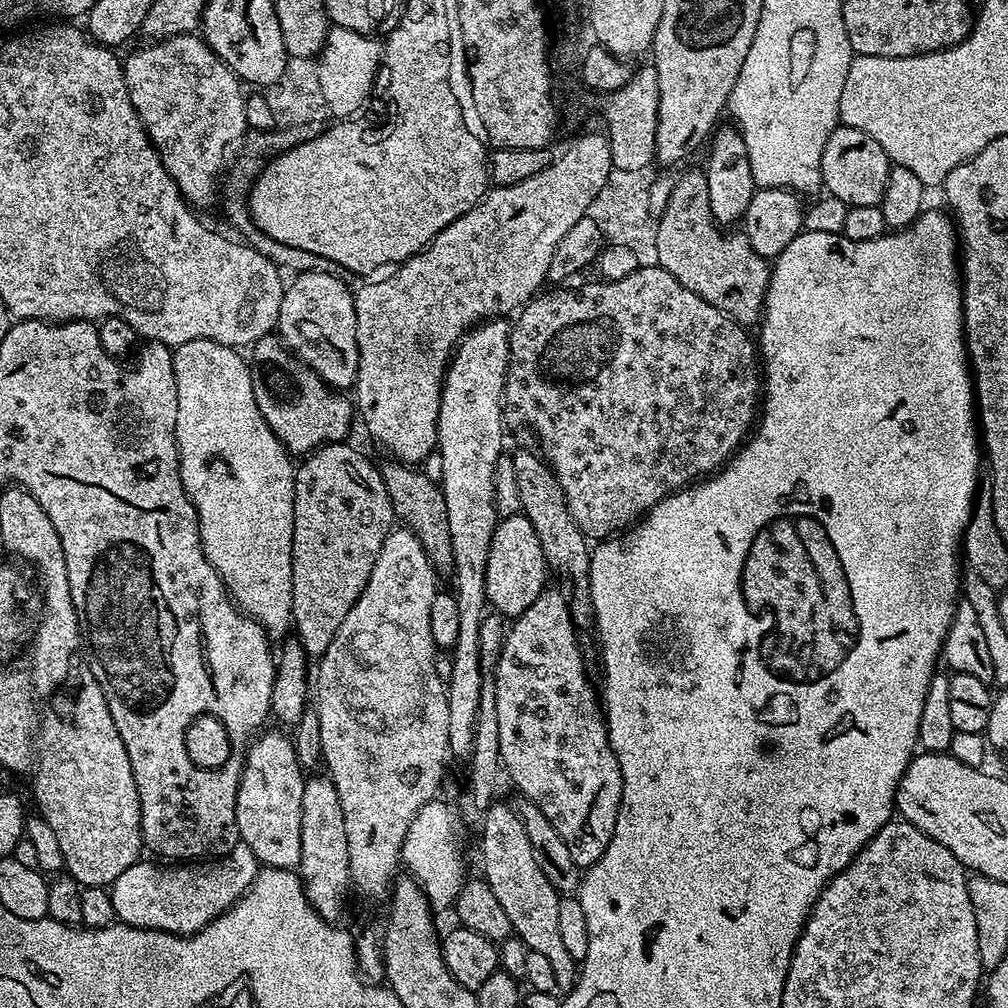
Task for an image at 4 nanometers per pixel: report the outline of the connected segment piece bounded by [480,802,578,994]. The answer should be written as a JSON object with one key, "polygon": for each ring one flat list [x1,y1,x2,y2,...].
{"polygon":[[493,802,488,811,483,813,482,820,484,820,484,833,480,836,480,856,484,859,483,879,487,880,490,890,494,890,494,898,498,898,502,910,506,910,506,918,510,918,513,933,529,950,538,954,546,954,546,958,554,969,554,982,557,989,564,994,571,992,576,985,578,962,570,958,566,945,562,943,562,934,558,931,558,906,562,899,561,893,556,892,554,886,546,880,545,874,534,859,523,822,519,820,516,809,511,803]]}

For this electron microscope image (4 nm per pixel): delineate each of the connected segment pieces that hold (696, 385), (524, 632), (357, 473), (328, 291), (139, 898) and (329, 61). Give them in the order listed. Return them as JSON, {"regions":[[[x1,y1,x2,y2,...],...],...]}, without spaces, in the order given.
{"regions":[[[659,266,638,267,624,278,599,283,584,284,577,292,545,291,533,296,519,309,508,333,512,351,510,376,514,384,516,380,516,405,513,408,511,405,511,419,513,416,518,423,536,431,540,439,539,455,544,457,558,478,574,522,585,536,596,542,615,537,621,530,635,525,665,496,723,468,735,456,740,445,749,439,762,404,762,368,758,363,758,348,753,337,752,340,748,337,749,329,745,325,731,320,722,314,722,310,710,306,710,302,686,290,682,282]],[[545,590,522,615,515,617,515,619,511,621,510,627,507,629,504,644,501,646,500,661,497,664,496,708,498,712,500,763,503,771,506,773,506,776,508,772,509,778,516,783,516,788,520,791,519,795,523,797,523,799,532,802,534,806,542,810,542,814,549,819,550,825,554,826,559,837,562,838,562,842,564,842,567,849,570,850,570,855,578,868,580,870,586,870,594,862,598,862,598,858,602,858,606,846,610,846,610,838,614,834,614,822,618,818,624,783,622,782,620,763,608,741,608,725,602,711,601,701,598,699,597,689,595,692,595,690,588,685,588,672,584,669,584,656,580,653,580,640,576,635,578,635,578,629,576,623,572,621,569,597,565,595,565,593,563,596,560,592]],[[341,442,339,444,324,444,314,452,309,452,299,461,296,468,296,485,294,486,294,538,292,539,292,623,294,625,295,639,299,640,304,647,304,653,309,658,319,658,330,646,334,634,338,634,338,626,346,622,346,614,358,602,366,582,370,578,370,570,374,570,374,562,386,542,389,532,394,527,394,517,392,514,392,503,390,494,386,494,386,486,382,482,382,474,379,467,371,464,362,453,356,448,351,448,351,443]],[[304,272,285,287,278,336,297,360,314,369,333,390,348,390,358,374,355,297,347,283,328,272]],[[241,843,224,856,203,862,153,862,147,859,132,864,130,870,122,870,110,885,116,920,132,928,171,932,174,936,201,932,210,921,247,894,262,867,256,855]],[[329,27,316,65,322,98,326,98,326,106,333,117,355,117,367,105,372,95,372,84,376,80,376,71,380,69,381,55,382,44,379,39,363,36,354,30]]]}

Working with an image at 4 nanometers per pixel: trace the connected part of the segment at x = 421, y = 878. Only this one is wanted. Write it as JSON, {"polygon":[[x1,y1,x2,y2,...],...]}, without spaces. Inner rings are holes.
{"polygon":[[442,800,426,802,426,806,418,810,414,822,410,822,410,830,406,830,400,851,403,867,408,867,407,875,424,889,429,904,437,913,447,908,449,911,455,905,466,879,464,856,460,853,460,824]]}

